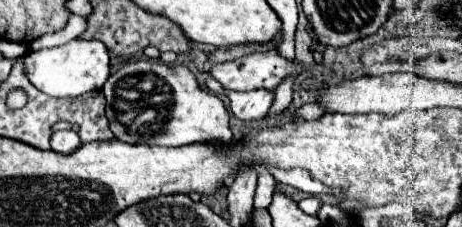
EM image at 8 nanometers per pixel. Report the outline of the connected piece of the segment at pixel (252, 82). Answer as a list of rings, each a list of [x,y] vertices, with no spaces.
[[[266,51],[218,63],[210,75],[228,91],[252,91],[274,89],[294,69],[300,69],[300,63],[286,61],[278,51]]]

